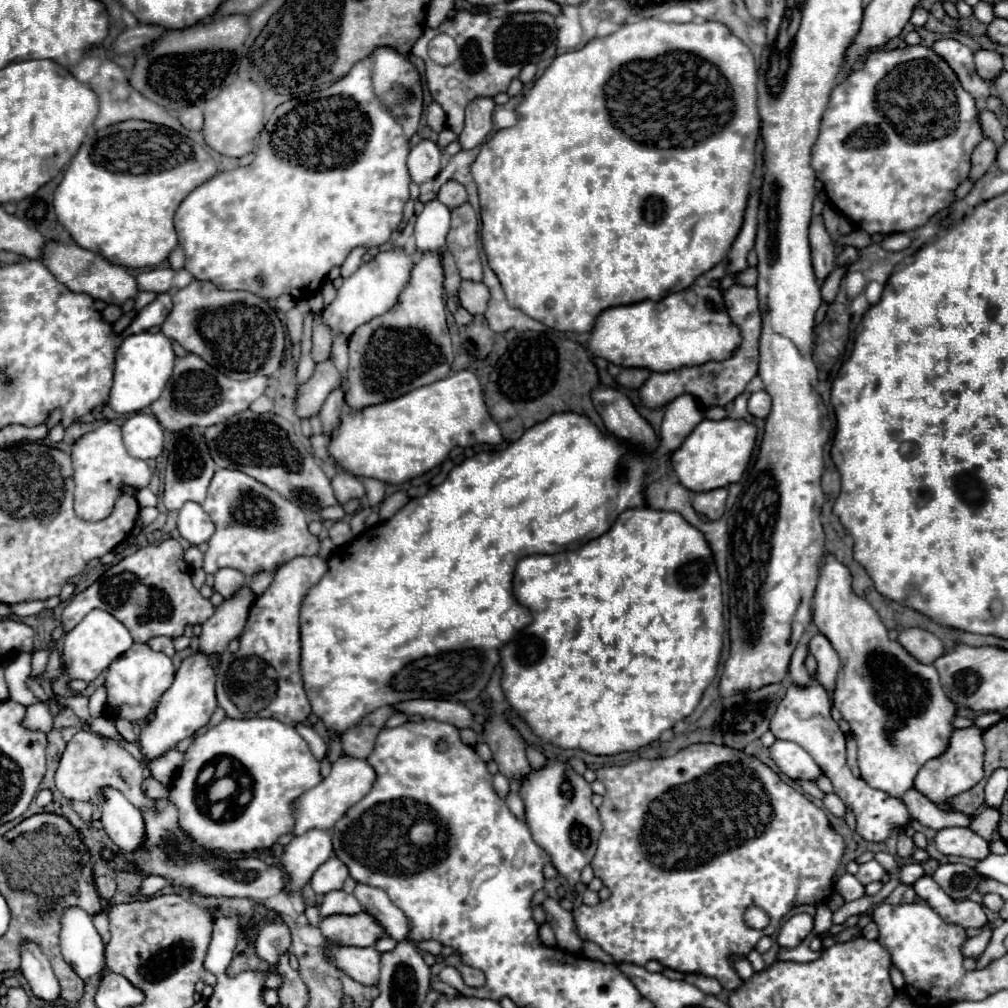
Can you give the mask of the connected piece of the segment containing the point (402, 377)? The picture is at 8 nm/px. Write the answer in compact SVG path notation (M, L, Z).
M437 252L417 258L411 280L397 304L383 316L359 326L349 338L349 390L345 402L353 410L399 398L415 388L443 380L453 364L453 348L445 322L443 268Z

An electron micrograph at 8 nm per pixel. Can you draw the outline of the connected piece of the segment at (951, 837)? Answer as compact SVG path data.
M943 828L935 834L935 846L941 854L983 860L991 854L989 842L979 838L971 828Z

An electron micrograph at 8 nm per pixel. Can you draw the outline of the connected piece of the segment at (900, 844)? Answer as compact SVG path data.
M901 832L899 840L897 840L897 856L899 858L909 858L909 856L913 856L913 848L915 848L913 840L905 832Z

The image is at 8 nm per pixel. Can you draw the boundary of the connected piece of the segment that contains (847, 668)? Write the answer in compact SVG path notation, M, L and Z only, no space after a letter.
M825 554L821 558L819 582L813 598L813 624L819 628L821 634L829 638L829 642L841 658L841 672L833 690L833 706L849 722L851 734L857 740L861 778L871 788L883 790L893 798L901 800L903 794L913 788L915 774L919 772L919 768L927 760L937 758L947 750L951 734L955 732L953 718L957 716L957 708L947 698L935 666L911 658L911 654L907 654L907 650L903 650L899 642L889 640L889 632L881 622L879 614L865 598L853 592L851 582L853 576L849 568L841 564L835 558L835 554Z

